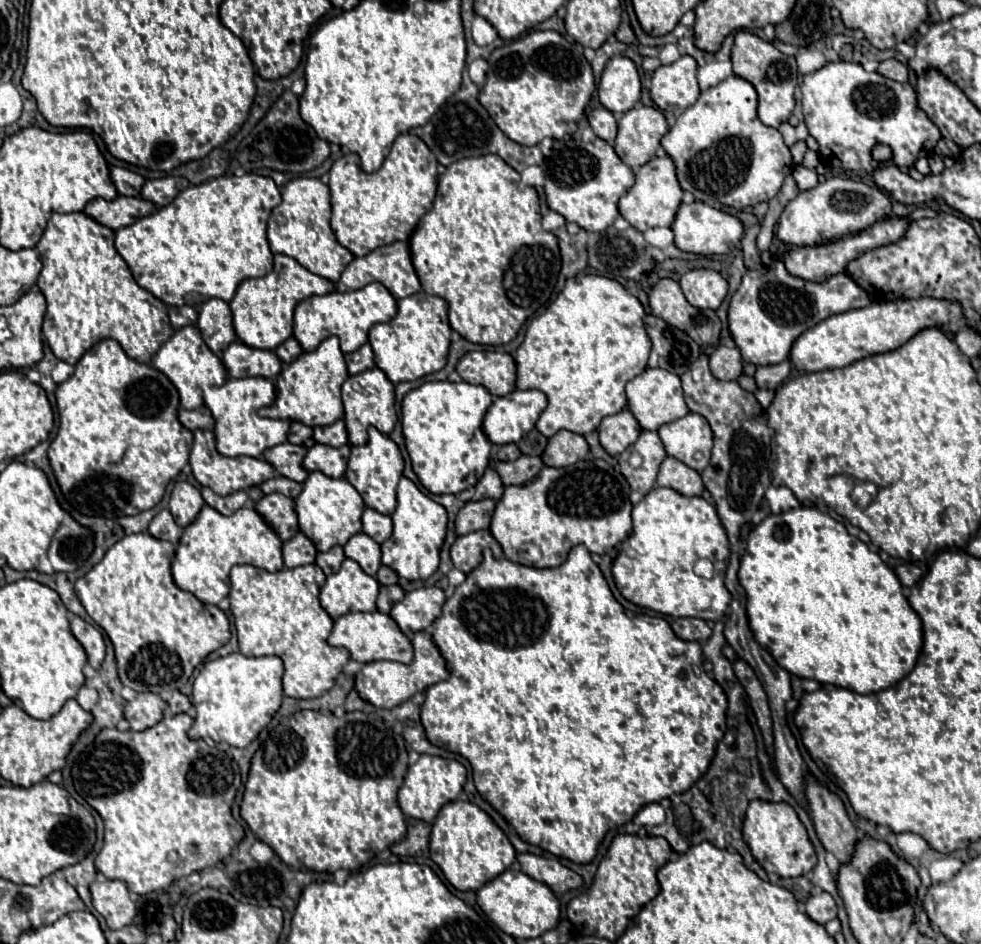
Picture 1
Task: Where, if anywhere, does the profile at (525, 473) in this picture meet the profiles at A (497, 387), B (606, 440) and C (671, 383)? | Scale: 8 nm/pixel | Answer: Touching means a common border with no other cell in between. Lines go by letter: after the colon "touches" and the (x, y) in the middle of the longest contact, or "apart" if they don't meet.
A: apart
B: apart
C: apart

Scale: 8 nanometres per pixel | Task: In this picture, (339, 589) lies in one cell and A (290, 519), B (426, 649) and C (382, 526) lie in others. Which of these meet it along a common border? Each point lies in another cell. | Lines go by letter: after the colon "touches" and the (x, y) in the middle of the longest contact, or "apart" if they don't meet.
A: apart
B: apart
C: apart

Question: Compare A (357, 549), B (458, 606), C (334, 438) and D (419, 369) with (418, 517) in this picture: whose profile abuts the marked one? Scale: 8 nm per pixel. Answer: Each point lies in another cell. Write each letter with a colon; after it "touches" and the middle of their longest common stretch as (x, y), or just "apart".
A: touches (381, 554)
B: apart
C: apart
D: apart

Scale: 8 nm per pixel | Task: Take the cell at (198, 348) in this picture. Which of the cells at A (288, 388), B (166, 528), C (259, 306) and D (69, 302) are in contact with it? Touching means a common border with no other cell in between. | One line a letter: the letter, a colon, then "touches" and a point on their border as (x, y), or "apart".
A: apart
B: apart
C: apart
D: touches (160, 347)

